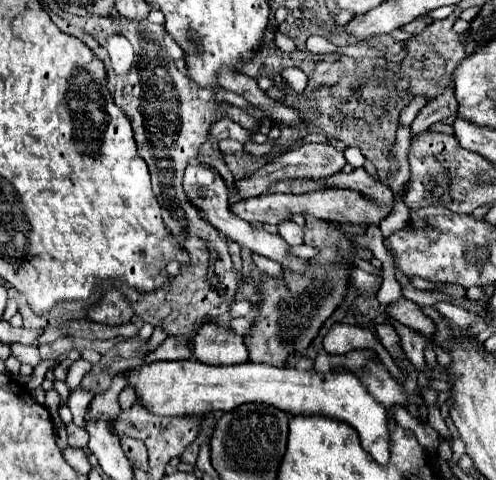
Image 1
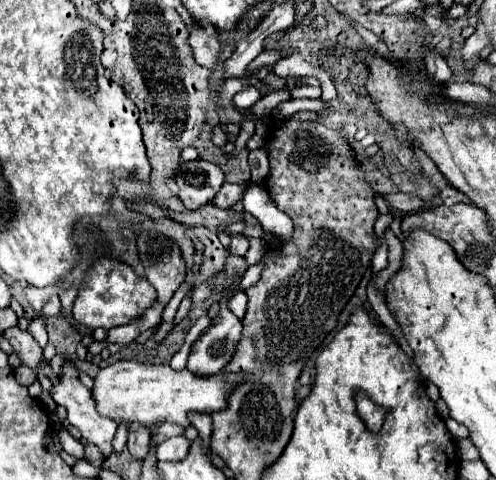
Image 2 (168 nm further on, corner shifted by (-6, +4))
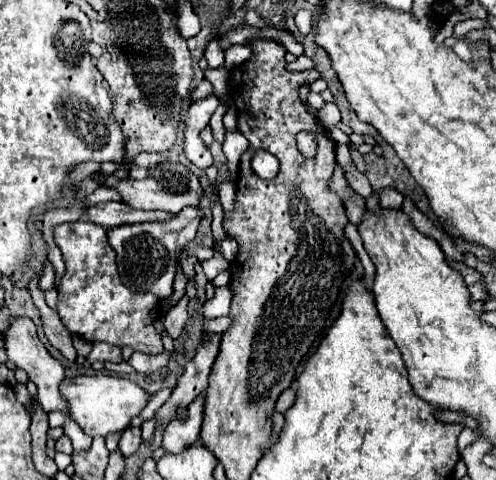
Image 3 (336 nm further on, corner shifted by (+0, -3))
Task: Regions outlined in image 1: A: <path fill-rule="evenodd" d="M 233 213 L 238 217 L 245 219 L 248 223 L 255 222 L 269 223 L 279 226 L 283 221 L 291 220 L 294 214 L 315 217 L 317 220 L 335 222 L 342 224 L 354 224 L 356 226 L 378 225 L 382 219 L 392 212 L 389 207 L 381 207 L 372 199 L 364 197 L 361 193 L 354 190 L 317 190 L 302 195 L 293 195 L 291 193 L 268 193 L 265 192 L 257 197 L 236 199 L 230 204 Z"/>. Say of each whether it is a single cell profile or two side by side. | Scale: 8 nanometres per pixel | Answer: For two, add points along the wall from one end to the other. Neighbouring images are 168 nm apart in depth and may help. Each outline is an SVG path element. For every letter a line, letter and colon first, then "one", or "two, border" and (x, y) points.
A: one

